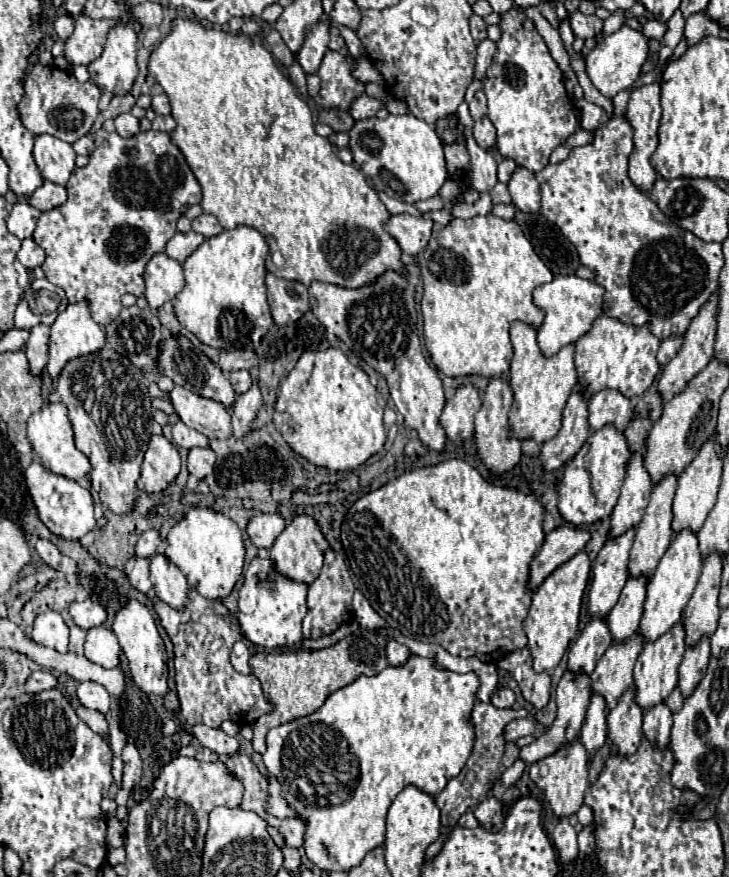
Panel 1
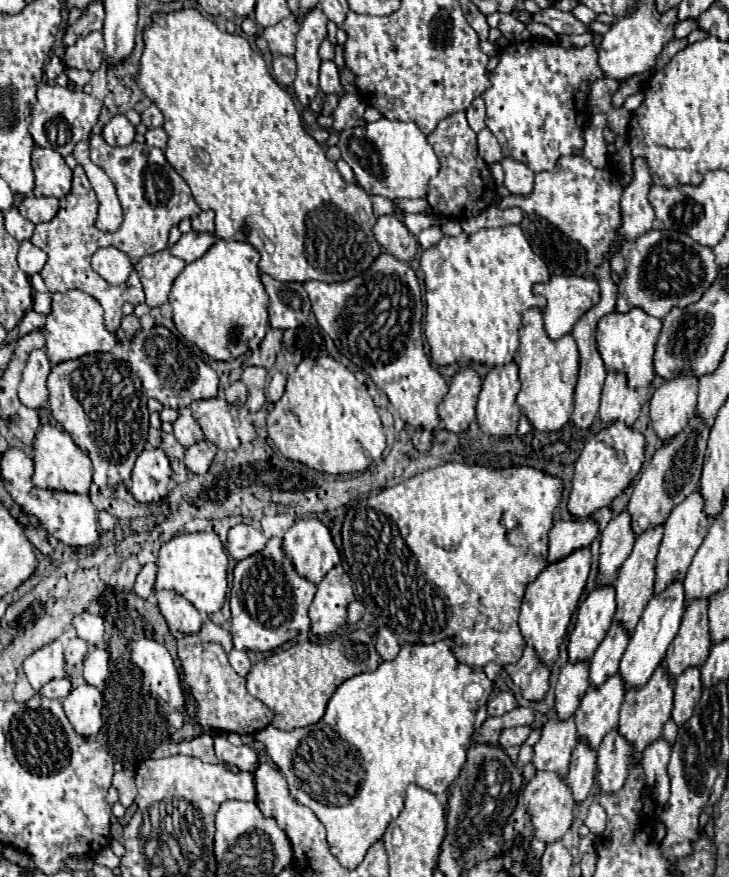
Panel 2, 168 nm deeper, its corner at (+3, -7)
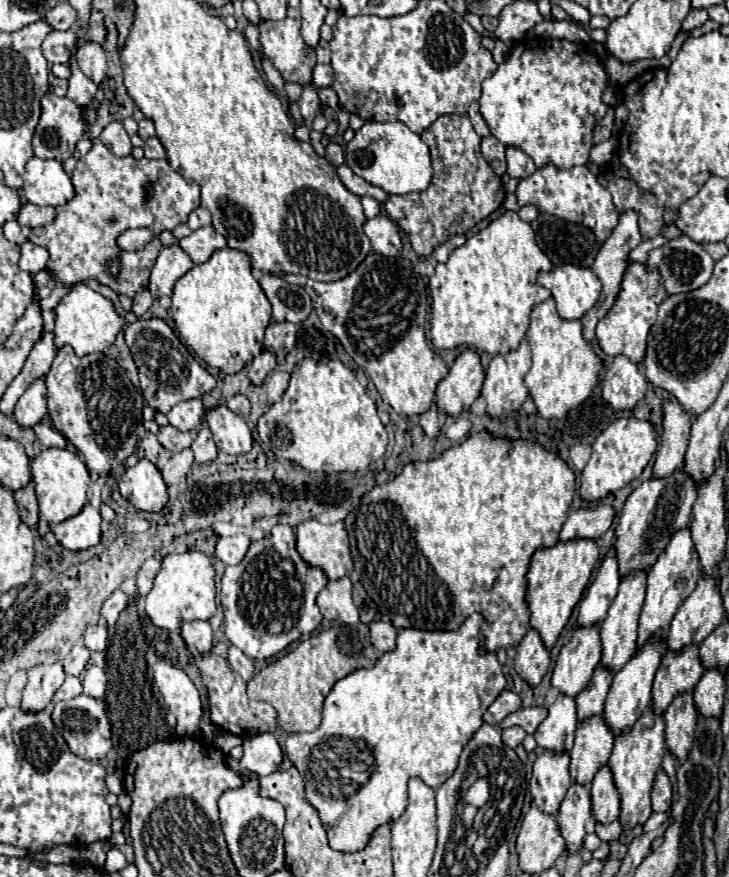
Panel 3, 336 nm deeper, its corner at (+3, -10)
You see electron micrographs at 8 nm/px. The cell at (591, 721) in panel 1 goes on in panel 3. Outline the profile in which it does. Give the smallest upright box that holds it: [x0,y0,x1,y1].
[558,782,592,852]

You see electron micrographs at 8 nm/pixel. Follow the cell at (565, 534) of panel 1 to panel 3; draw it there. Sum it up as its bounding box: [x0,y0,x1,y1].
[560,504,614,542]

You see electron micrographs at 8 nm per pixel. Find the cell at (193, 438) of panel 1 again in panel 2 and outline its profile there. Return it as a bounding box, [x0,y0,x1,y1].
[172,407,204,447]

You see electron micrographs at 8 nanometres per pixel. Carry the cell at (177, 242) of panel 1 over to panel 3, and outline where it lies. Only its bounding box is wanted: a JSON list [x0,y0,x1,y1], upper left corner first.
[180,226,226,264]

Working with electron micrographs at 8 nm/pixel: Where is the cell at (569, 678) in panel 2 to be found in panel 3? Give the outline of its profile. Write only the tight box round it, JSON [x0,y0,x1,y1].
[534,694,578,750]

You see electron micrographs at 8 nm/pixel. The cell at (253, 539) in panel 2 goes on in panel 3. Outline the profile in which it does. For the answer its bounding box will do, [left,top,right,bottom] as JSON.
[216,534,252,566]

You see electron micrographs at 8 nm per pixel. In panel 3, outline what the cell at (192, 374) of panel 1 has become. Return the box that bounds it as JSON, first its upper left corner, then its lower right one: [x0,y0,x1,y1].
[124,318,216,414]

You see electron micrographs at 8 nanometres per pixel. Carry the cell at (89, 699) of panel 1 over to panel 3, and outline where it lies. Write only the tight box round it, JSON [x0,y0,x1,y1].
[52,694,112,760]

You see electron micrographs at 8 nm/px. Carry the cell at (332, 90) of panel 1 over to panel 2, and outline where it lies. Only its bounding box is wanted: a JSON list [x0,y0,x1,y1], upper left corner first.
[320,61,342,93]

